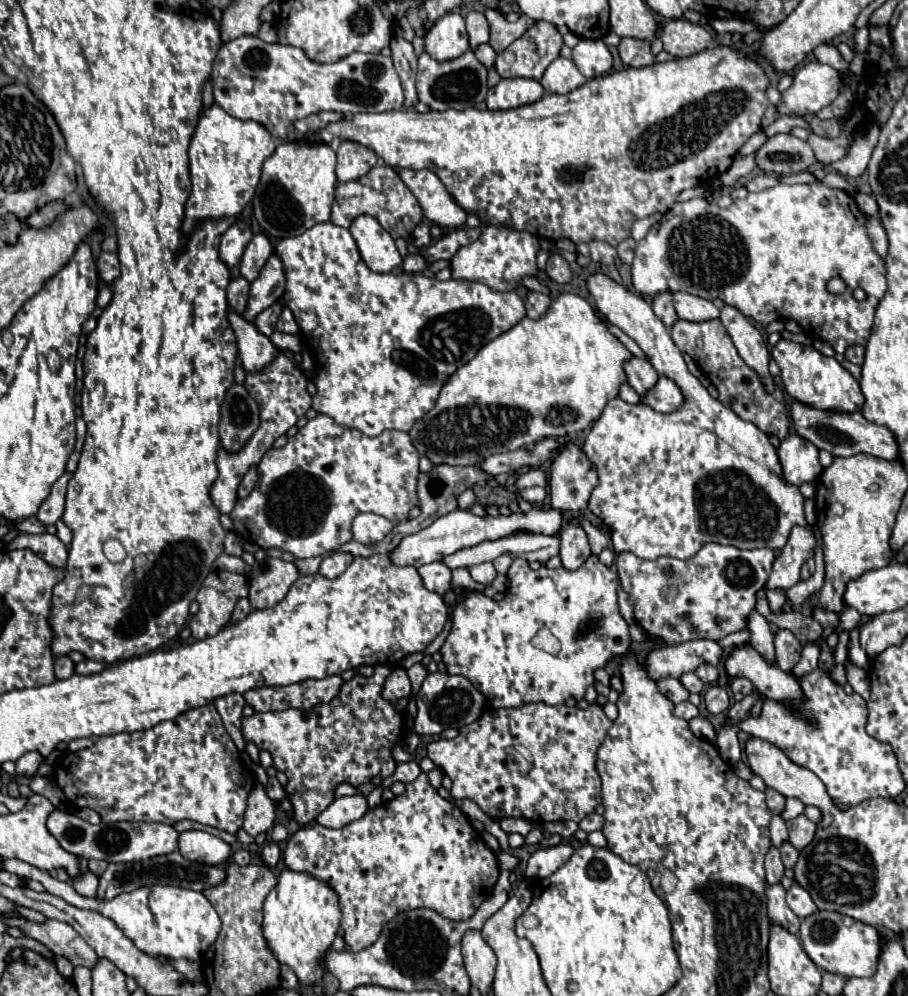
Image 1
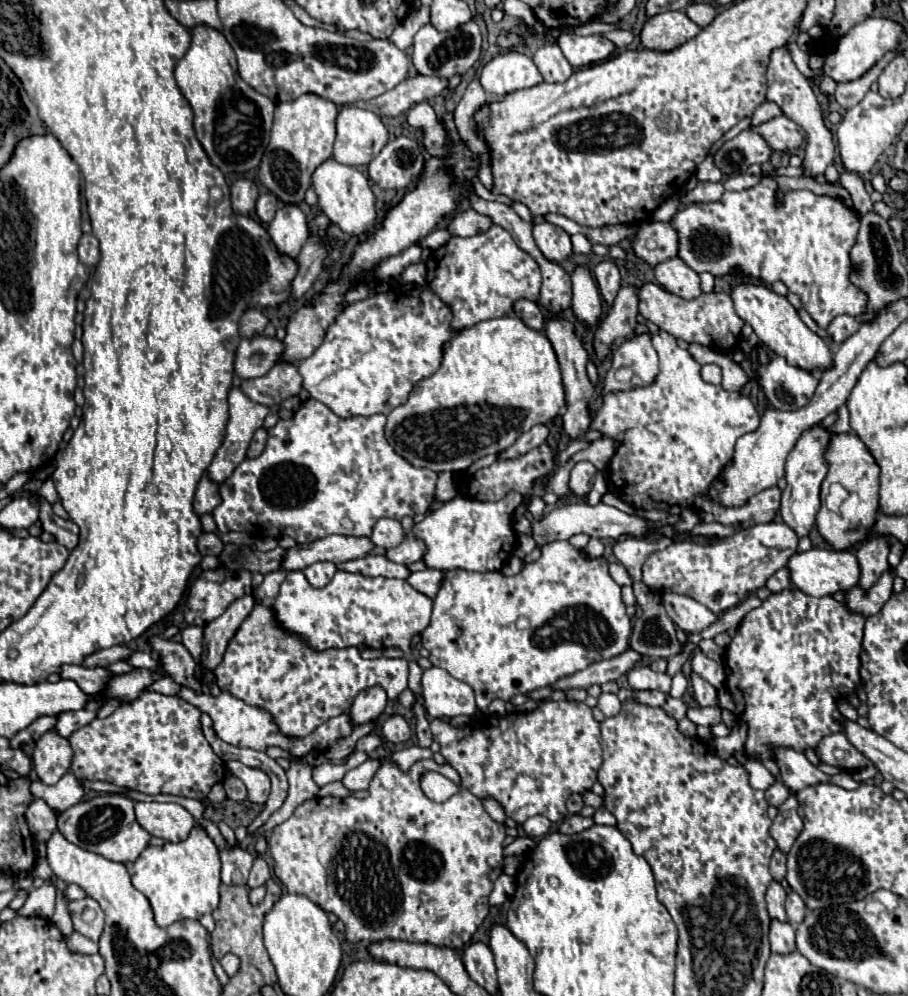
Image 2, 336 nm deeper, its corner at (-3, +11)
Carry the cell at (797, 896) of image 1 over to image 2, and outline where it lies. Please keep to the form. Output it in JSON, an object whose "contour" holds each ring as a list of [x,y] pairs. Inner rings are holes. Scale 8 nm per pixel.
{"contour":[[[794,891],[788,893],[788,899],[786,899],[786,915],[788,915],[788,921],[796,927],[800,925],[800,921],[804,919],[806,915],[806,903],[802,901],[802,897]]]}

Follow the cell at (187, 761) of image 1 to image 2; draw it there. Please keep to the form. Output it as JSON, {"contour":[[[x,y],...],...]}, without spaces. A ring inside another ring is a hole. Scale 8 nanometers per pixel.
{"contour":[[[156,691],[142,693],[132,705],[120,705],[110,717],[94,719],[92,723],[72,733],[68,741],[74,749],[74,763],[70,769],[74,771],[76,779],[108,781],[146,795],[170,793],[190,799],[204,799],[210,793],[212,785],[224,781],[226,767],[224,761],[210,749],[210,743],[204,739],[200,717],[202,711],[182,697],[166,697]]]}

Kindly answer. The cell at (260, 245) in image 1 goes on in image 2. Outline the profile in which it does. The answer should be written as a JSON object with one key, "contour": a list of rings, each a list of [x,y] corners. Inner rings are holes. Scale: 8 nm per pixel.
{"contour":[[[272,193],[260,195],[260,197],[258,197],[258,203],[256,203],[256,215],[258,215],[258,219],[260,219],[264,225],[268,225],[268,223],[274,219],[274,215],[276,215],[278,205],[280,205],[280,203],[278,203],[276,197],[272,197]]]}

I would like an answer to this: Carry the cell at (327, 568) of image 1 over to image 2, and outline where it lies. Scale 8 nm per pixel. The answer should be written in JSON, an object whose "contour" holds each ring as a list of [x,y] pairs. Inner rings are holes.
{"contour":[[[318,561],[318,563],[310,565],[310,567],[306,567],[304,575],[306,575],[306,579],[310,581],[312,587],[324,587],[334,577],[336,571],[338,571],[338,567],[334,563]]]}

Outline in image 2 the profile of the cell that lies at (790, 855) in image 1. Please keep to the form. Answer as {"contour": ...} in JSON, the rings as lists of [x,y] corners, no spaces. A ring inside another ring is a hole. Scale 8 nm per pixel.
{"contour":[[[776,849],[774,855],[772,855],[770,873],[772,873],[774,881],[782,881],[786,877],[786,855],[780,849]]]}

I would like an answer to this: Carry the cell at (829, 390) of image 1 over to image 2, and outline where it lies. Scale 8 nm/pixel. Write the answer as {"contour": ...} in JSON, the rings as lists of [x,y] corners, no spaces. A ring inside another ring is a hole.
{"contour":[[[738,285],[732,289],[732,301],[734,301],[734,309],[736,313],[748,323],[752,325],[754,333],[758,335],[758,339],[770,347],[776,355],[784,357],[788,361],[788,365],[800,367],[804,371],[826,371],[830,367],[834,367],[834,359],[832,359],[832,351],[828,349],[828,345],[824,343],[824,339],[820,335],[816,335],[814,331],[810,331],[802,319],[798,317],[796,309],[788,303],[786,297],[776,295],[770,287],[766,285]]]}

